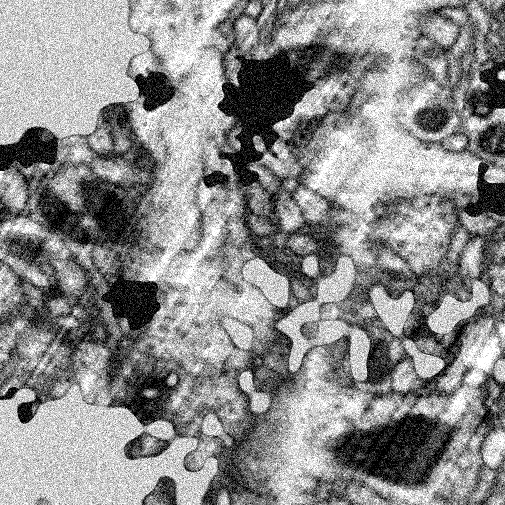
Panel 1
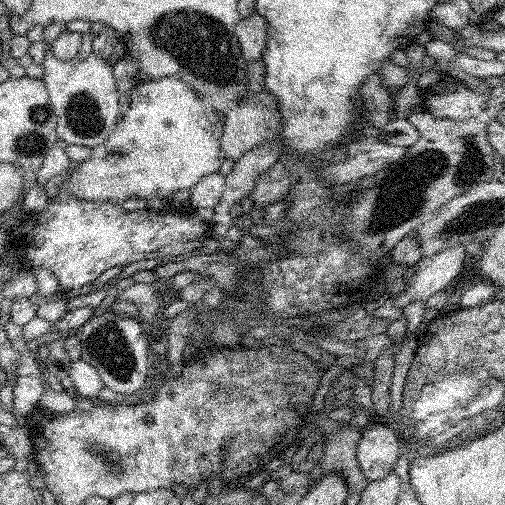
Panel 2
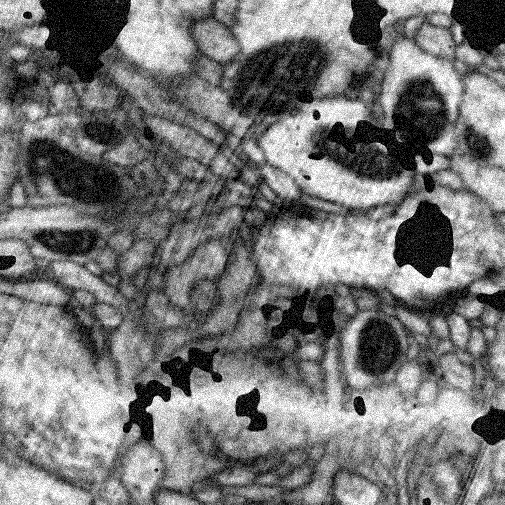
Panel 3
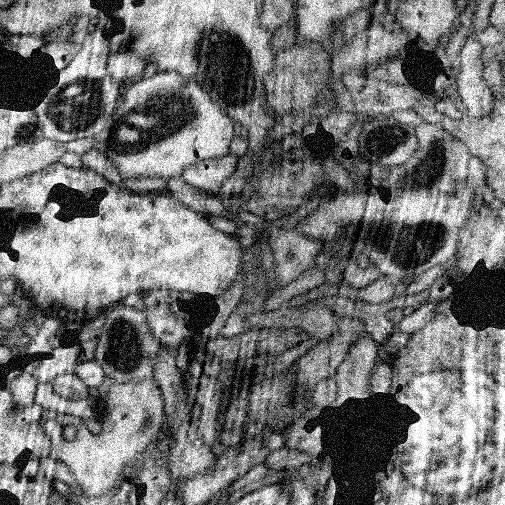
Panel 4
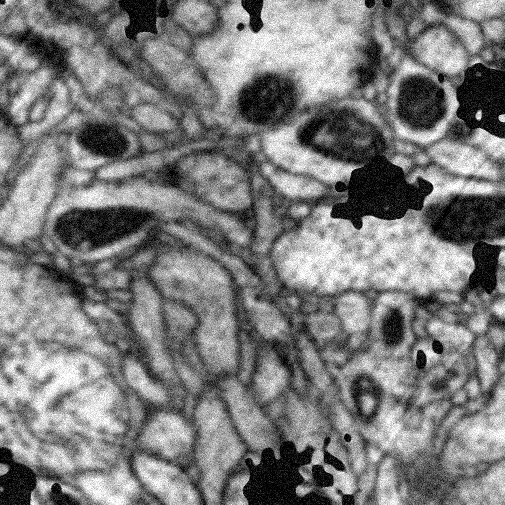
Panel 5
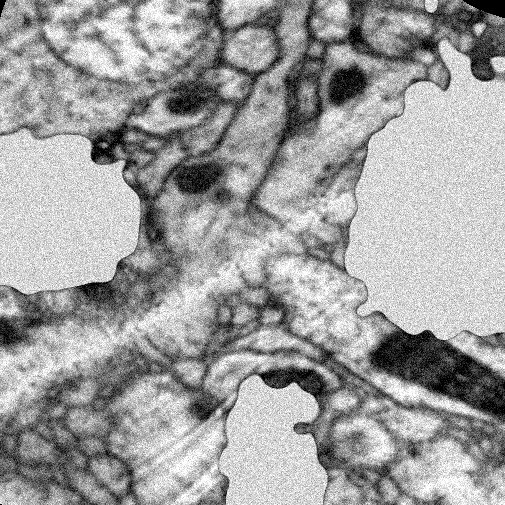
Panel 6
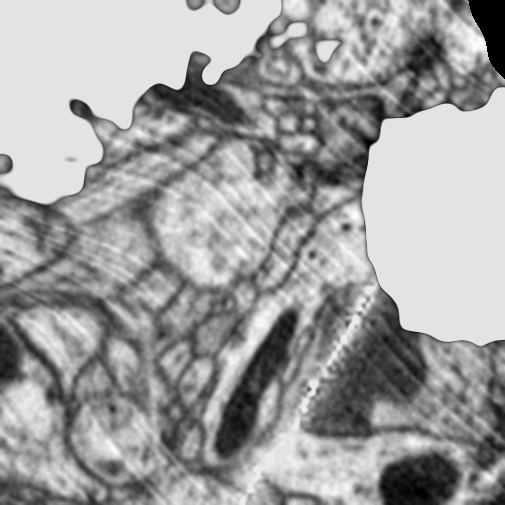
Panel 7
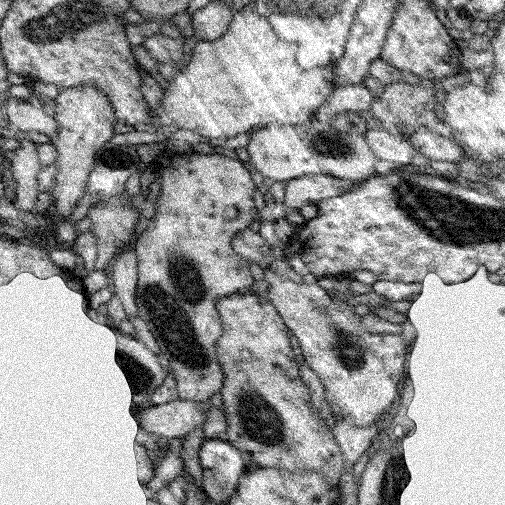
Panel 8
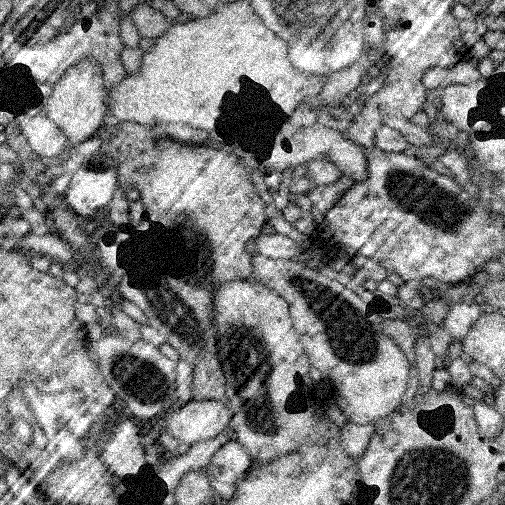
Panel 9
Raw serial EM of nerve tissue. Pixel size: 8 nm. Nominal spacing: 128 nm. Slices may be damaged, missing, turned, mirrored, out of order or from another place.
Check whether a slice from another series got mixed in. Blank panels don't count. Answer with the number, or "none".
7

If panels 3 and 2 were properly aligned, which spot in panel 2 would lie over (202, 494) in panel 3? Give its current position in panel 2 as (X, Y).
(317, 463)

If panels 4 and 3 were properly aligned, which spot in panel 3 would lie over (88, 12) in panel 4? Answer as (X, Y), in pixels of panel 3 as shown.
(403, 1)

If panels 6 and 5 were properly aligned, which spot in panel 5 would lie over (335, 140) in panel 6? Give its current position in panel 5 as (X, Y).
(294, 385)

